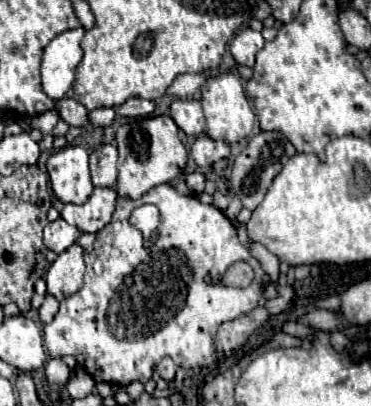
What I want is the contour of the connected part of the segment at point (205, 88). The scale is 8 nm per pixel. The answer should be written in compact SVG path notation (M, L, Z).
M225 72L221 76L209 76L205 80L205 84L201 86L201 94L203 94L201 104L203 104L203 112L205 112L205 120L207 120L207 134L211 138L235 144L251 134L255 114L245 96L241 80L233 72Z

